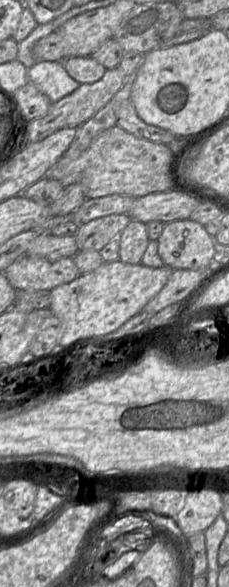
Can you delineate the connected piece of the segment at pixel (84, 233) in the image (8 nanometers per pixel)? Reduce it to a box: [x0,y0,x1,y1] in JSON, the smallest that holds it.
[75,214,131,251]

